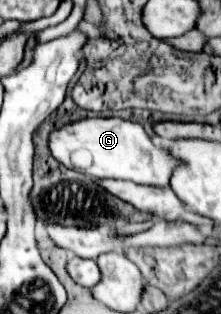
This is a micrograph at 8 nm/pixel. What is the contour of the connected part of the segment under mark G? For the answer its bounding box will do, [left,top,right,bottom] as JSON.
[50,116,178,186]

